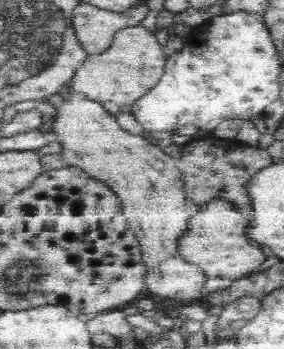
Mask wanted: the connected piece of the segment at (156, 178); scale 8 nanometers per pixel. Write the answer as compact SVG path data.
M71 83L57 92L53 105L56 112L50 130L62 147L64 160L115 192L129 230L137 237L141 260L147 268L146 291L162 298L202 301L206 276L176 254L176 239L185 231L188 214L184 207L184 184L175 157L166 154L162 145L157 146L140 134L124 130L116 114L110 113L104 103L88 98L84 91L76 91Z

